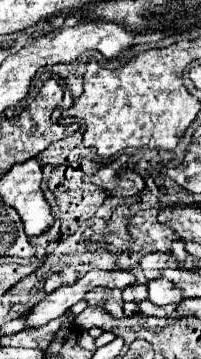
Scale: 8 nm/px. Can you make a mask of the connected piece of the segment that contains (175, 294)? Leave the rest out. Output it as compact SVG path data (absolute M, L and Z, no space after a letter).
M154 279L148 281L148 293L150 293L150 301L156 305L168 305L168 303L180 303L182 295L176 287L172 287L172 283L168 279Z

